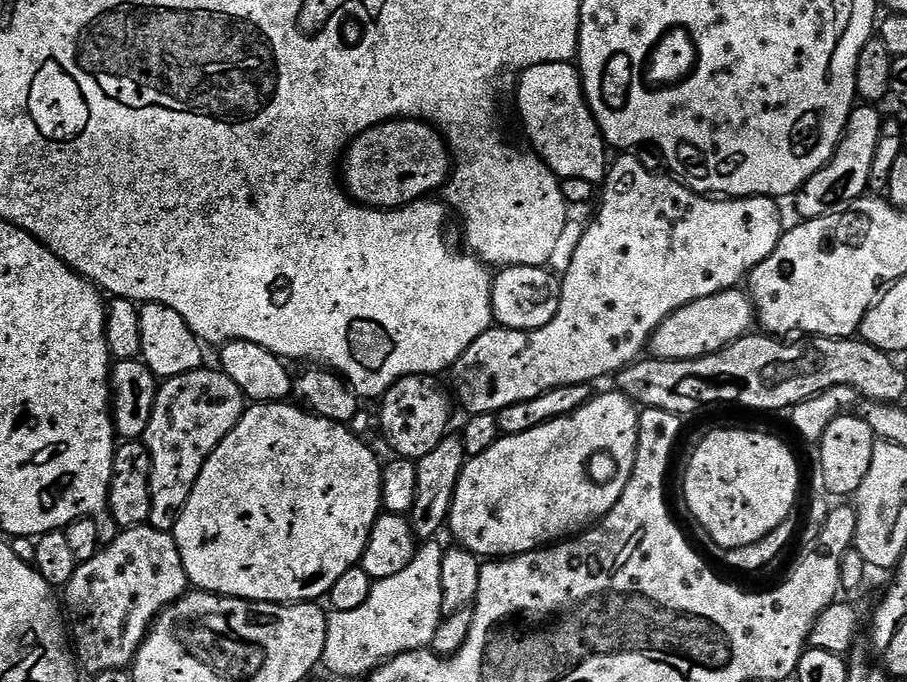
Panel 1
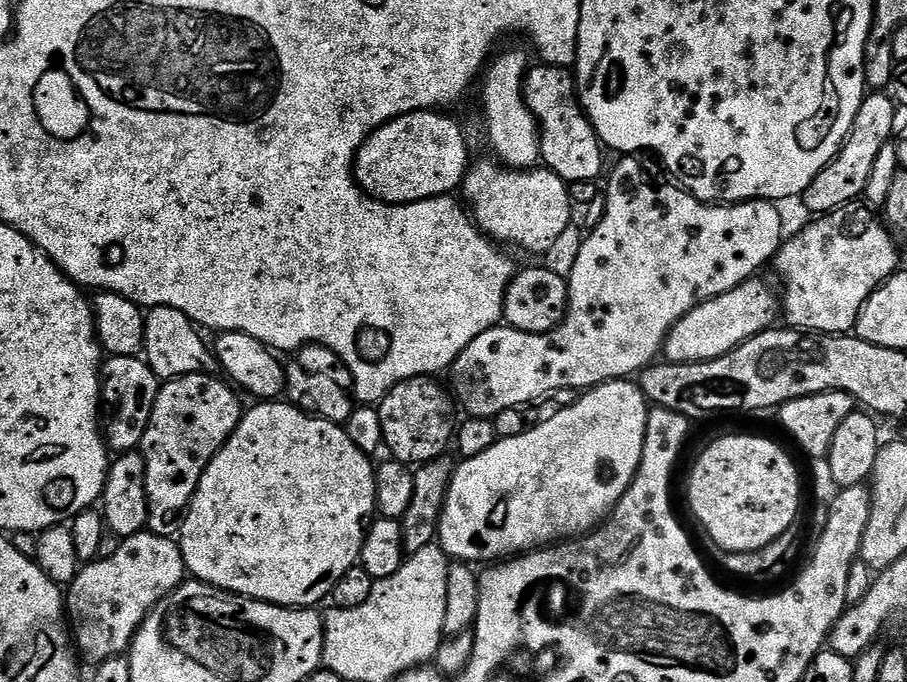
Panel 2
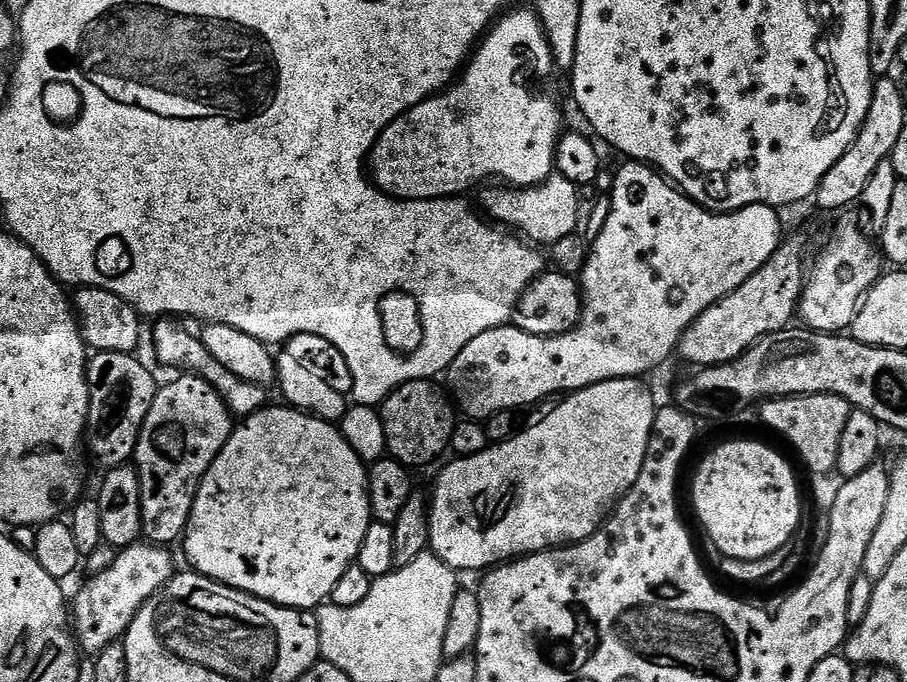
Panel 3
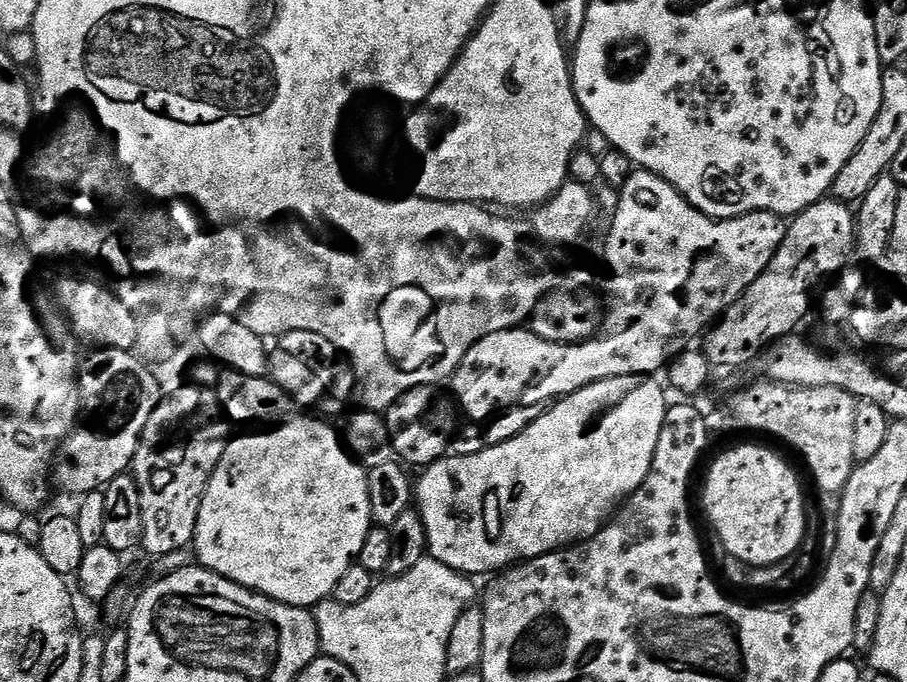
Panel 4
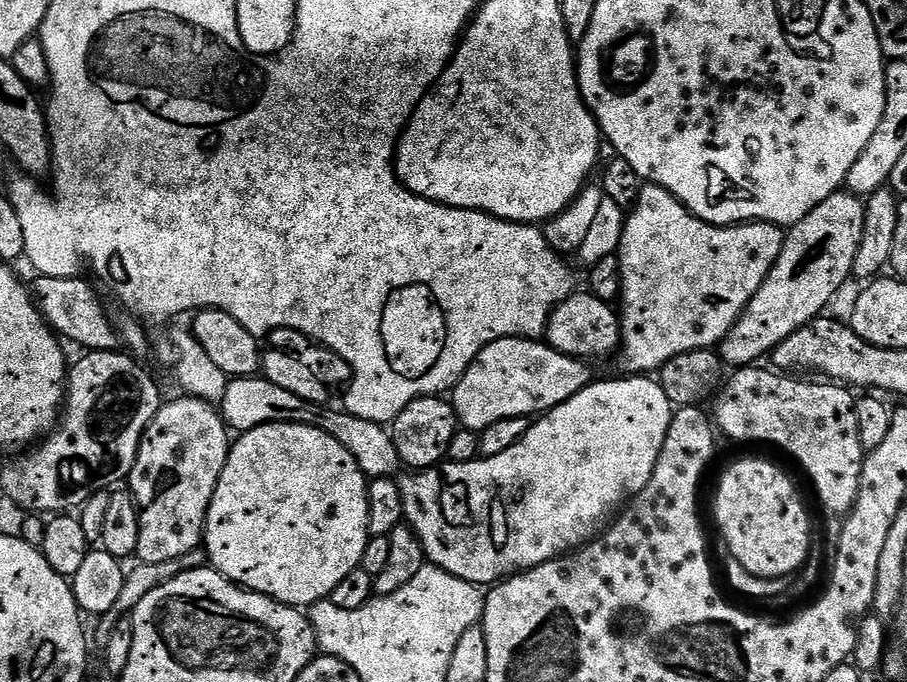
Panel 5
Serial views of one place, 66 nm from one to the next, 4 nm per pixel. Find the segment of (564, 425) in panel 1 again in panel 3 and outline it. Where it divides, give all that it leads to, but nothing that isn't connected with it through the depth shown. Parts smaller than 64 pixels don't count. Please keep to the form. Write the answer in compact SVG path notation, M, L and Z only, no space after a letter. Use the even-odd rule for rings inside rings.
M636 378L626 380L607 380L589 388L581 388L578 392L565 395L559 401L560 405L549 414L545 420L540 420L536 425L525 427L516 433L511 440L503 444L492 444L484 452L473 456L462 456L453 459L453 464L448 464L440 472L436 480L436 489L430 492L430 548L442 563L457 573L476 572L479 568L491 570L499 565L519 560L526 556L533 556L535 552L546 552L550 548L562 548L569 544L577 544L590 538L602 527L606 514L615 509L620 497L632 489L638 474L644 465L648 453L648 443L652 437L654 418L658 411L658 403L648 393L648 388Z

